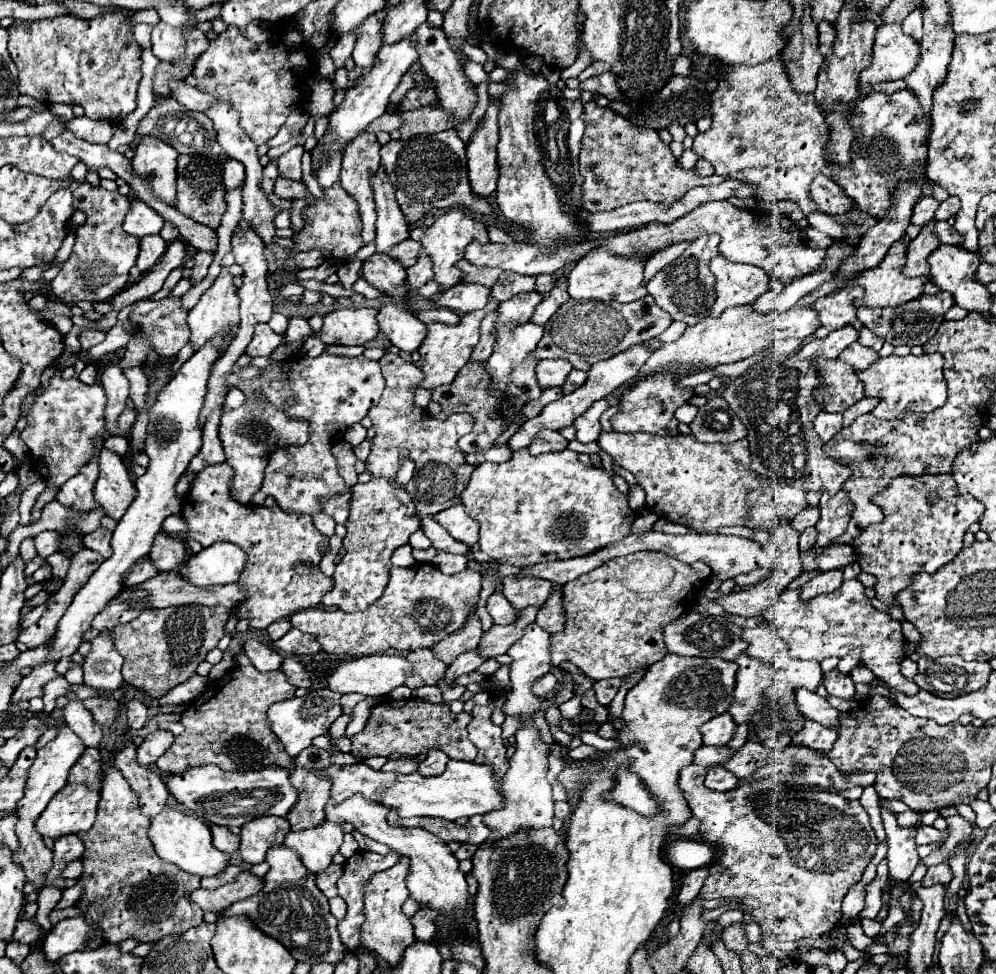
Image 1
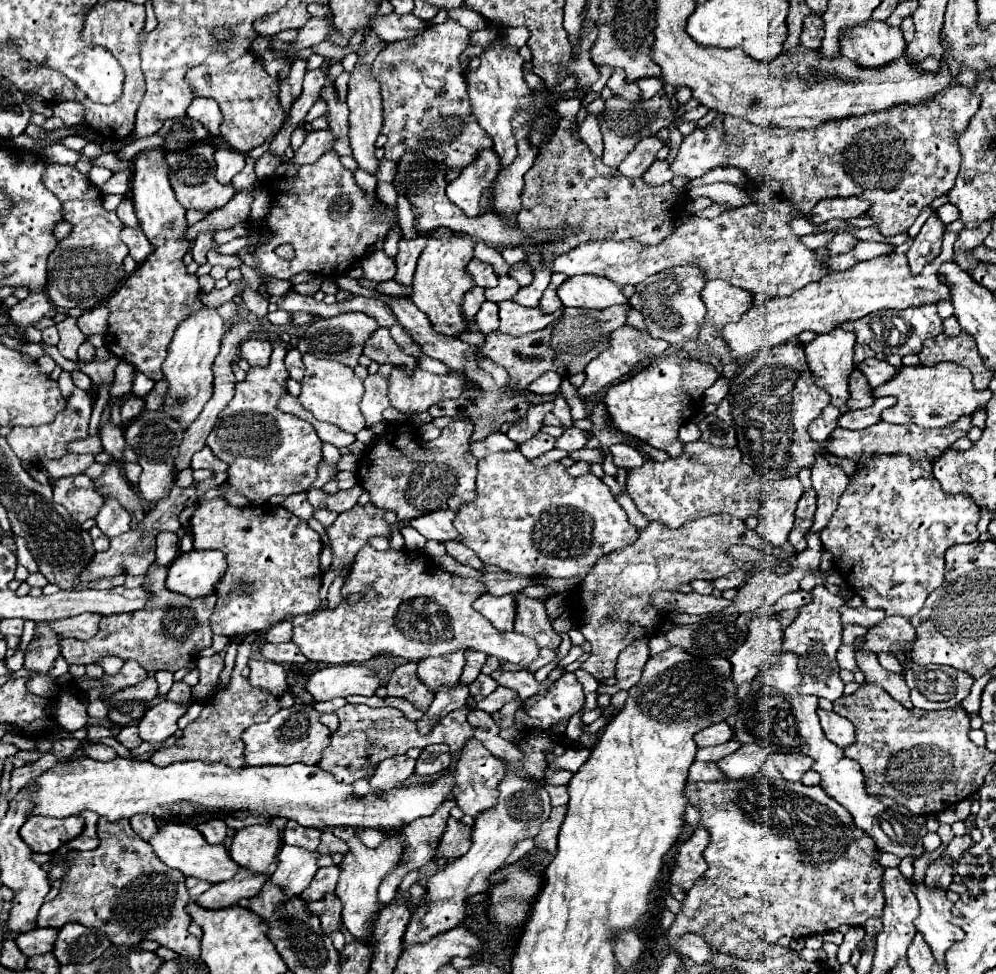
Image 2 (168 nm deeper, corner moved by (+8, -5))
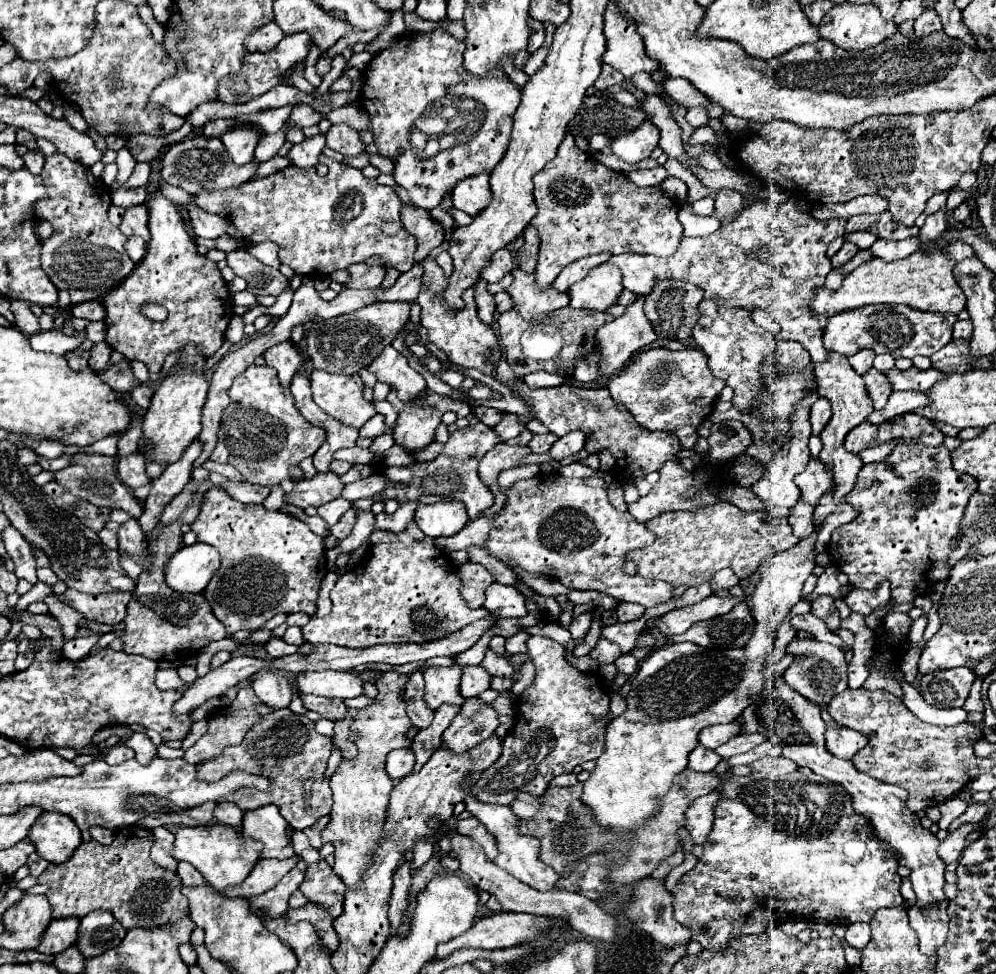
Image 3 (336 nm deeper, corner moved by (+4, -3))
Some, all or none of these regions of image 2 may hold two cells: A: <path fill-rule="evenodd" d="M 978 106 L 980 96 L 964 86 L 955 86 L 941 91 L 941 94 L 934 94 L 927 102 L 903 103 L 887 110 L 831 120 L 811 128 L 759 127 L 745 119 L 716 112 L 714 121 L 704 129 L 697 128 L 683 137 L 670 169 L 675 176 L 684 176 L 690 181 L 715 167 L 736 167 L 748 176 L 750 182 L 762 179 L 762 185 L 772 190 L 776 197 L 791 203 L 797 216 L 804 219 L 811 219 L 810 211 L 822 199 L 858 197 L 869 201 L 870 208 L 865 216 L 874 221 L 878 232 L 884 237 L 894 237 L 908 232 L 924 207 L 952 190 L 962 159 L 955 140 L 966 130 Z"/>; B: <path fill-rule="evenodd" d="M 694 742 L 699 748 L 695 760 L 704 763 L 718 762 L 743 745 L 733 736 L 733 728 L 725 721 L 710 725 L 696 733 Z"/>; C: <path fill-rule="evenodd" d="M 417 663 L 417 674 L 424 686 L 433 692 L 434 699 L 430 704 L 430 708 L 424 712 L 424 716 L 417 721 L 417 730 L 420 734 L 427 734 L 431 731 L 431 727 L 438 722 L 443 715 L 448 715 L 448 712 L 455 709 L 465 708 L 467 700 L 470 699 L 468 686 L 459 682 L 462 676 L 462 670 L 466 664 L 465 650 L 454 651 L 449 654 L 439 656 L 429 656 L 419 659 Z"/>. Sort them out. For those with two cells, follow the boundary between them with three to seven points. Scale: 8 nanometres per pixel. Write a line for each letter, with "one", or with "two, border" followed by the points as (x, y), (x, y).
A: one
B: two, border (733, 738), (719, 744), (699, 748)
C: two, border (458, 682), (454, 685), (441, 685), (433, 692)

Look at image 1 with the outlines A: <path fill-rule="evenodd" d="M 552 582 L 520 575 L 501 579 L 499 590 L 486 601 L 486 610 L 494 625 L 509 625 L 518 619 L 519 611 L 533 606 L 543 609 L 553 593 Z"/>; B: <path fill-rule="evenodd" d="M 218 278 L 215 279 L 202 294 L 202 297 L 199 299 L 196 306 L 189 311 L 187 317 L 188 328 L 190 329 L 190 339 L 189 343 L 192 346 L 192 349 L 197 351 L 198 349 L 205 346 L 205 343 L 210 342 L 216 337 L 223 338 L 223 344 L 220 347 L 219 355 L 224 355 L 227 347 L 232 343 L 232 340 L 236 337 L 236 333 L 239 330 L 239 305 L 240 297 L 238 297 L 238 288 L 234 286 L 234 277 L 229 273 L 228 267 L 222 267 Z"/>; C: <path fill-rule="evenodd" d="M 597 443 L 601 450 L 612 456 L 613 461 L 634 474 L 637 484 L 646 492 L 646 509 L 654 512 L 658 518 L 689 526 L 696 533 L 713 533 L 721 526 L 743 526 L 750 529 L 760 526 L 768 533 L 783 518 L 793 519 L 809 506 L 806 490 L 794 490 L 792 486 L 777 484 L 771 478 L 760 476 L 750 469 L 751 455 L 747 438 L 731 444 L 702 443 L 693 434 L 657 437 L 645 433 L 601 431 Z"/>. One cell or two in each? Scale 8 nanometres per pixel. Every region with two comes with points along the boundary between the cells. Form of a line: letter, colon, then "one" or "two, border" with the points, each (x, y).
A: two, border (499, 588), (507, 601), (519, 610)
B: one
C: one

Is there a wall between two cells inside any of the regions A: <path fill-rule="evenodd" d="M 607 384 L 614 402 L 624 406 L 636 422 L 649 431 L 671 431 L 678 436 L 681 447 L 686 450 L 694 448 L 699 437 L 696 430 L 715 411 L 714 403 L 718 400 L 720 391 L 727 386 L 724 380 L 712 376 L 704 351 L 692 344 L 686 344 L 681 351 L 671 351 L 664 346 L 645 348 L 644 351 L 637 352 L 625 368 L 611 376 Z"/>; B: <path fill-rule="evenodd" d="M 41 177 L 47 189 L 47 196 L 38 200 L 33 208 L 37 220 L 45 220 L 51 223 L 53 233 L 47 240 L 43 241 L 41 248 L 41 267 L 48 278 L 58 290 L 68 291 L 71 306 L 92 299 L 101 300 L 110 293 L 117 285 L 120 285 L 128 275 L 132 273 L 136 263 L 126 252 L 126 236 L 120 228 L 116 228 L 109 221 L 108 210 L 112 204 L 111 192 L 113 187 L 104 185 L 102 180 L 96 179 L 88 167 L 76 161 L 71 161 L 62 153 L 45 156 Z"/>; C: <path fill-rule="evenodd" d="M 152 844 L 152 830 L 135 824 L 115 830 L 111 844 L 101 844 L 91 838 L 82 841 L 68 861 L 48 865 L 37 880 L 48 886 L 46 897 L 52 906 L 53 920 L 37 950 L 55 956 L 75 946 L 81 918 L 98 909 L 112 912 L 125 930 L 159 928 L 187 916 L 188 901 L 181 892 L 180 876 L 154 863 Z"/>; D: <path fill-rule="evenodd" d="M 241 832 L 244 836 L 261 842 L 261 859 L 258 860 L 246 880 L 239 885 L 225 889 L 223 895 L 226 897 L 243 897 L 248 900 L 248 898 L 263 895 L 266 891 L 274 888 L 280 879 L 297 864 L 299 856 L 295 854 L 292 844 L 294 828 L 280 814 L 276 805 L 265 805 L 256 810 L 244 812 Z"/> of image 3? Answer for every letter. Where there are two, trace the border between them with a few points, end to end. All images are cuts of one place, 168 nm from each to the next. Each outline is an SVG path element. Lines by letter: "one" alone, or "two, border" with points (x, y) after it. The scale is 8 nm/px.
A: one
B: one
C: two, border (81, 917), (68, 915), (53, 919)
D: two, border (294, 853), (292, 856), (282, 859), (261, 859)

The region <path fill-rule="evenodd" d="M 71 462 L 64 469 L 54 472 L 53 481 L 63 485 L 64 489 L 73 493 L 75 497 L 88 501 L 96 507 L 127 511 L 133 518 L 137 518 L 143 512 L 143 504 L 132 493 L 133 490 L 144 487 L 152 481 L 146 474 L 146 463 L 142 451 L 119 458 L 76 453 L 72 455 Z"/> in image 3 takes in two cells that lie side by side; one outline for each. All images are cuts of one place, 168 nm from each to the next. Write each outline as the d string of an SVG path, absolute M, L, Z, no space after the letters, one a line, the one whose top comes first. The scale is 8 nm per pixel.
M142 451L117 458L117 476L130 489L138 489L151 483L152 479L146 474L146 463Z
M76 453L76 455L72 455L71 462L64 469L54 472L53 481L63 485L64 489L73 493L75 497L88 501L96 507L127 511L133 518L137 518L143 512L143 504L133 495L133 489L124 485L124 482L117 476L117 458Z

